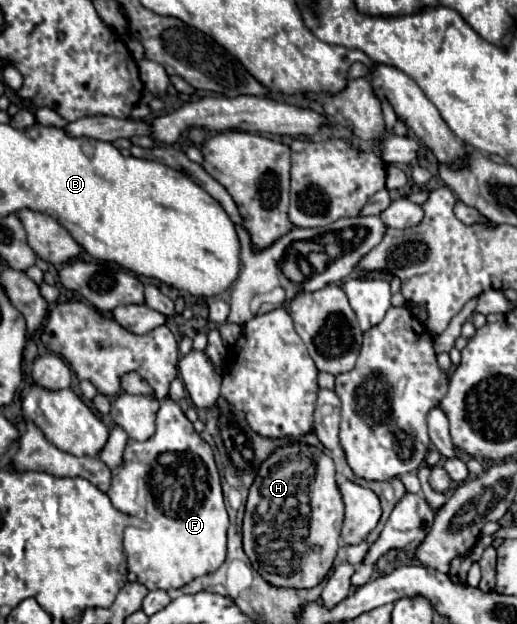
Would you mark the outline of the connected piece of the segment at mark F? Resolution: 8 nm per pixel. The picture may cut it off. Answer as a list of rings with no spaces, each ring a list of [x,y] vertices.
[[[172,399],[162,401],[162,409],[156,419],[156,433],[144,441],[128,441],[124,451],[124,463],[112,471],[112,485],[108,489],[112,505],[148,523],[148,529],[128,527],[124,531],[124,551],[128,555],[128,571],[136,573],[138,581],[150,591],[156,589],[180,589],[186,583],[214,573],[226,559],[226,531],[228,513],[222,499],[220,475],[214,463],[214,453],[210,445],[194,431],[192,423],[186,419],[184,411]]]

